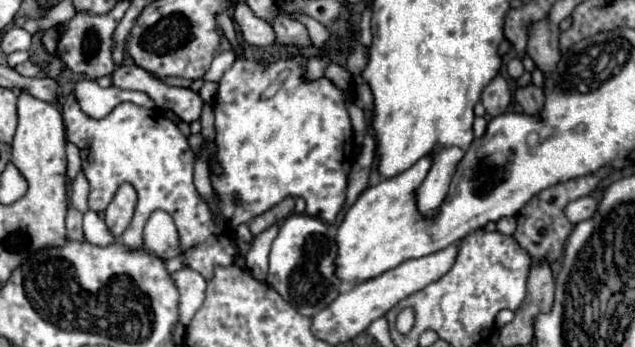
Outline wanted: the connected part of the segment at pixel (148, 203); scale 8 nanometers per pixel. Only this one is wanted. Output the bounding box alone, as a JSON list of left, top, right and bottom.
[61,93,237,281]

